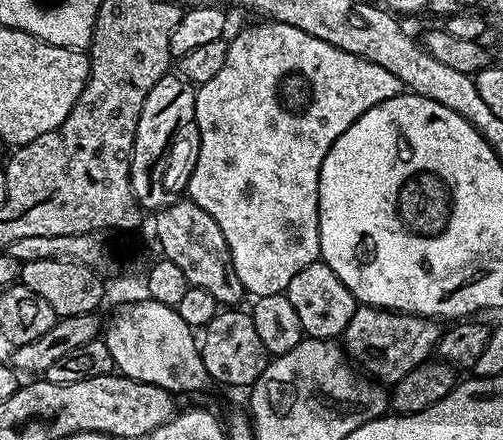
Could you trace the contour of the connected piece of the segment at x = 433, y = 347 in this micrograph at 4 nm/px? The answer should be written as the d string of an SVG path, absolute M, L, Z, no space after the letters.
M359 305L348 320L344 335L344 349L361 373L379 384L399 382L412 368L427 361L437 351L443 327L435 319L415 314L397 314L395 310L381 310L375 306Z

